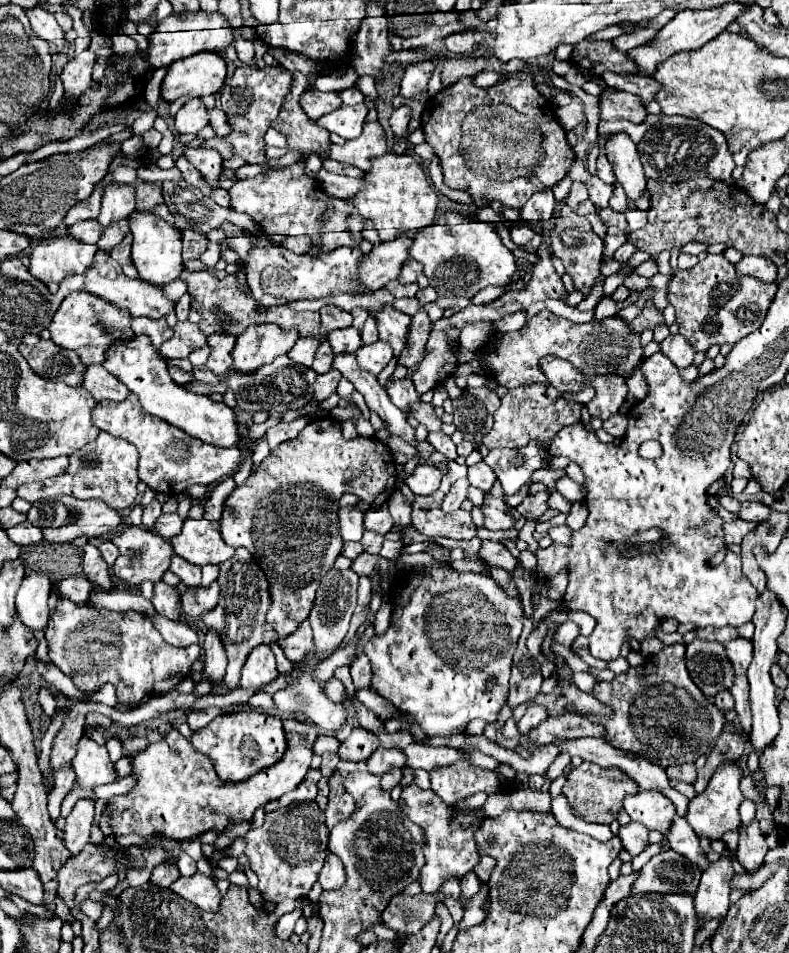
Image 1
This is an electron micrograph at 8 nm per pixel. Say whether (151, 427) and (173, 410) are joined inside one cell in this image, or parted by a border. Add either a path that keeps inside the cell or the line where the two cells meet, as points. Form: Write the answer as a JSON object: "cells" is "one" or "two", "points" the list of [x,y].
{"cells":"two","points":[[131,393],[136,395],[142,409],[147,414],[162,418],[165,422],[176,426],[179,430],[189,434],[189,436],[200,440]]}

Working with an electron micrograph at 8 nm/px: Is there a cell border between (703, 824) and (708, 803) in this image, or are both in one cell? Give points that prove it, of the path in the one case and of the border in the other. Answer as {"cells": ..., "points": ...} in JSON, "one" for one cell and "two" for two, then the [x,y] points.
{"cells":"one","points":[[705,814]]}

